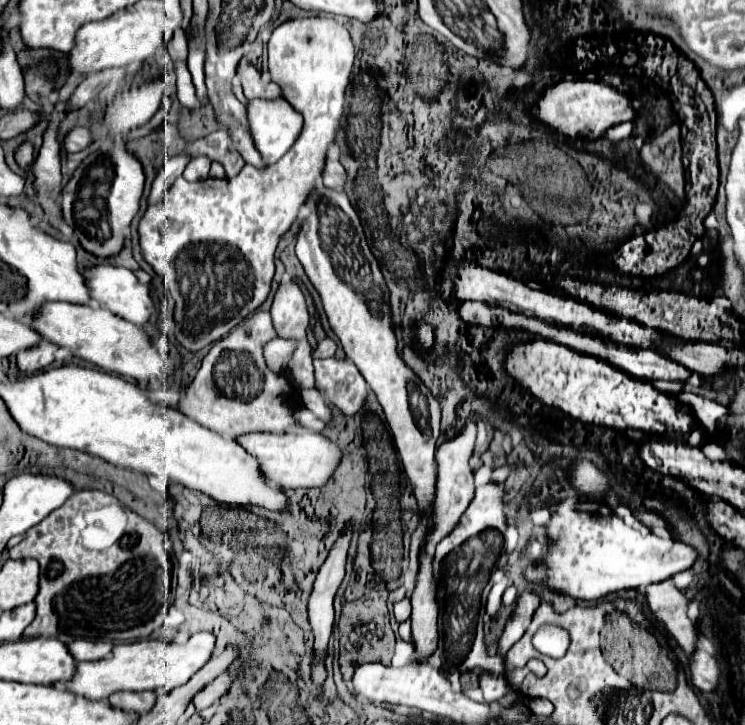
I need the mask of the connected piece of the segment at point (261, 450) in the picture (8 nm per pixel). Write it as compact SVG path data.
M305 430L287 434L267 434L267 432L247 434L239 438L239 444L243 444L245 450L249 450L249 454L253 454L261 462L261 472L265 474L265 478L269 478L269 482L277 482L283 488L325 486L343 460L343 450L339 448L337 442L329 440L323 434Z

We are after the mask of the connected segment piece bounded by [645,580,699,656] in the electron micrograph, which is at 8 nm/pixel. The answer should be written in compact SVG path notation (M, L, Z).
M663 580L645 588L647 608L661 620L677 644L691 656L697 650L697 622L687 616L689 598L671 580Z

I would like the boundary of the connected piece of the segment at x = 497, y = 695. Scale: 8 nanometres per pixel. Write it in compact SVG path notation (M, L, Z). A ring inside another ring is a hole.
M483 674L479 678L479 688L481 688L483 698L485 698L487 704L503 700L505 694L509 692L509 684L507 684L505 678L501 678L501 676L489 676L489 674Z

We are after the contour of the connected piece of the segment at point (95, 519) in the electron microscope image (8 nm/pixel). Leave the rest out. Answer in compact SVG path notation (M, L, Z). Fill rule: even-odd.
M79 490L77 494L73 494L73 498L69 498L61 508L53 510L43 522L27 530L25 540L9 548L9 556L13 560L35 558L41 568L39 592L35 596L37 616L31 626L25 628L23 638L51 638L69 634L105 642L139 640L151 636L151 632L163 624L165 612L171 606L175 556L169 534L159 530L159 526L155 526L153 522L131 512L129 508L123 508L123 504L115 496L101 490Z

